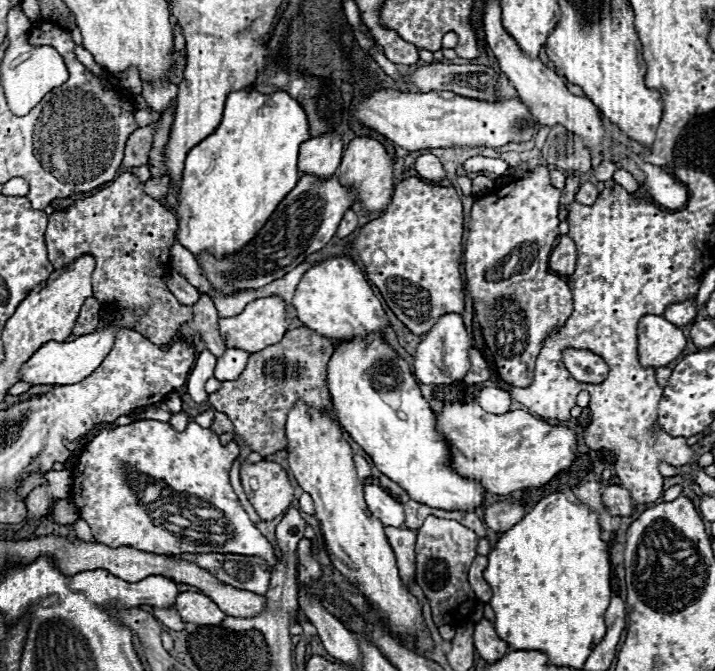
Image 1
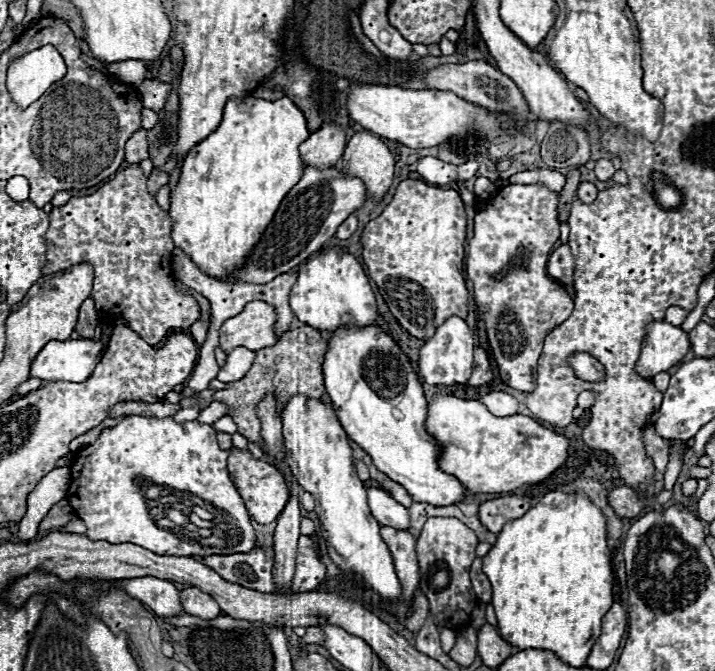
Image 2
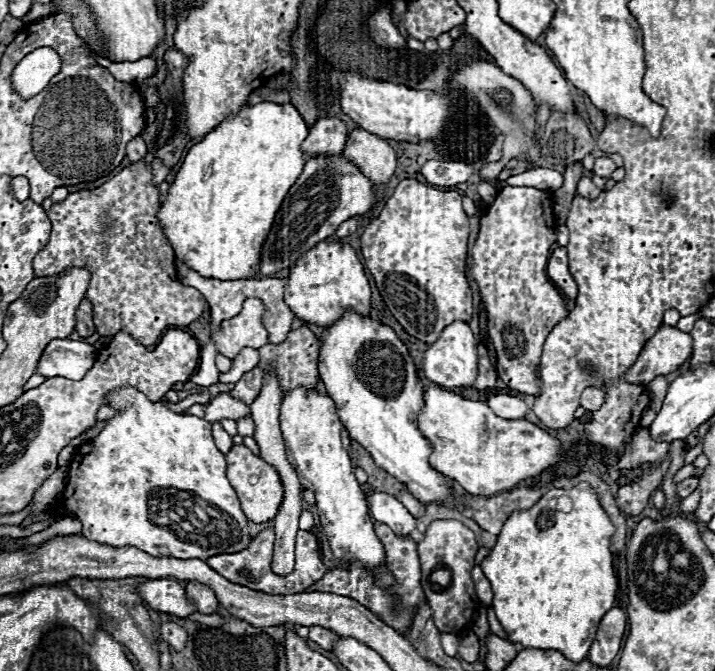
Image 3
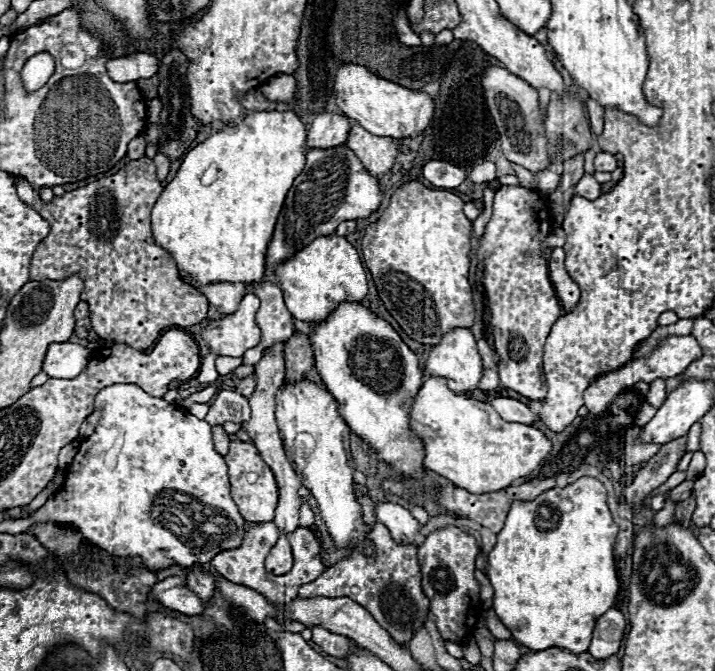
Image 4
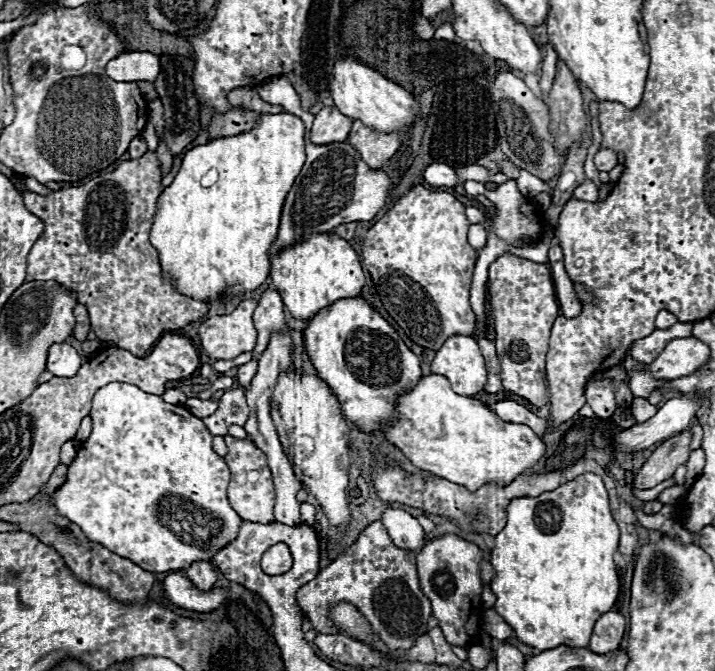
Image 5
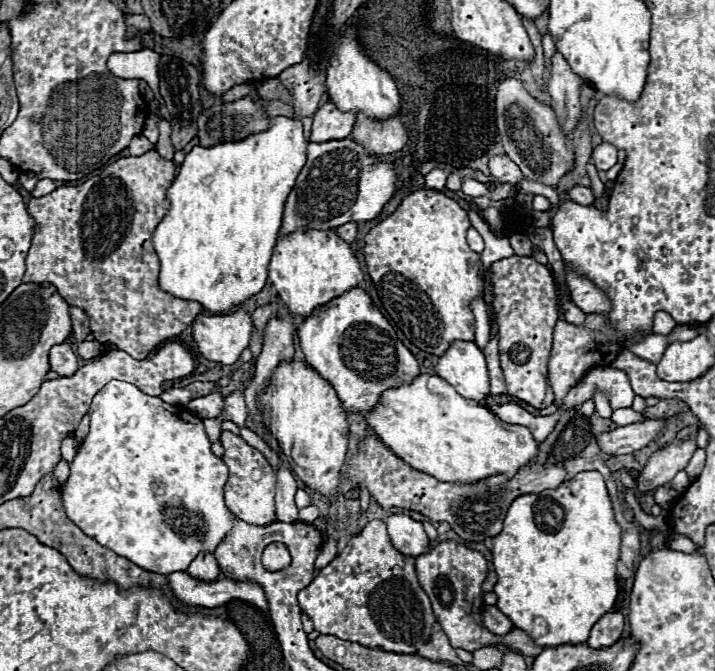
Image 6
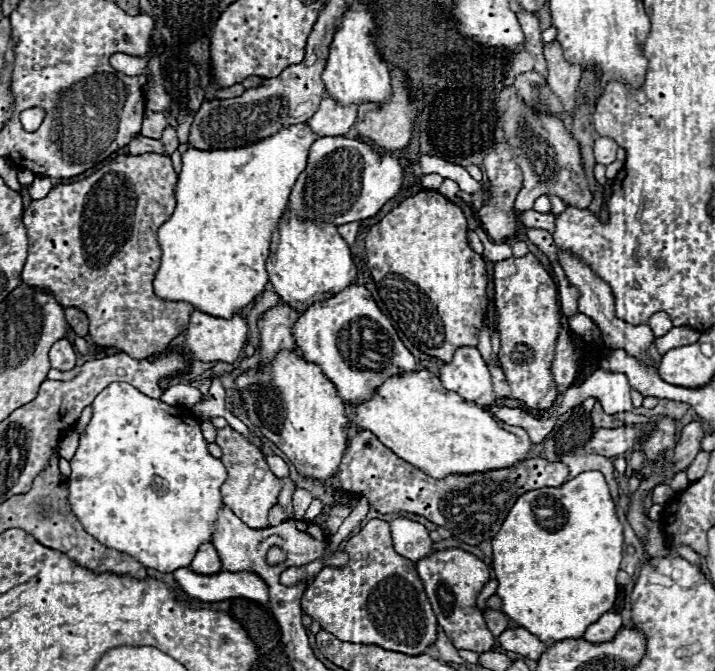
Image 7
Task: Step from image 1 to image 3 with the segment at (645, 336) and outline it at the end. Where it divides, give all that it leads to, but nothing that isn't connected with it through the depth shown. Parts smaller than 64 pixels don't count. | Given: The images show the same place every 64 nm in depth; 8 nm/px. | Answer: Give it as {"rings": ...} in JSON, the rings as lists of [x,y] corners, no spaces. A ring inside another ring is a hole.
{"rings":[[[660,326],[646,342],[638,360],[624,372],[630,384],[650,384],[656,376],[676,372],[692,356],[692,336],[674,326]]]}

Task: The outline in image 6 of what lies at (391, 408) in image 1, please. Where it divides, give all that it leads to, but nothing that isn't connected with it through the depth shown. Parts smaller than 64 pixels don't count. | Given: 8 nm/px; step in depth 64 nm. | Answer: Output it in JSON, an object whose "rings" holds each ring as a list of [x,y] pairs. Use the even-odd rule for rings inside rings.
{"rings":[[[360,288],[314,308],[298,326],[298,340],[306,362],[334,386],[348,412],[362,414],[372,410],[384,390],[412,382],[420,374],[414,354],[398,340],[396,330]]]}

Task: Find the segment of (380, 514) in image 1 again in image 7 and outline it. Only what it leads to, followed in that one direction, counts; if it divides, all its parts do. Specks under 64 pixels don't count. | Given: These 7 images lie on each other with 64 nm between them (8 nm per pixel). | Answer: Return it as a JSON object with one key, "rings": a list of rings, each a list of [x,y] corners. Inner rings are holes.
{"rings":[[[396,518],[390,522],[390,528],[394,538],[394,548],[398,550],[398,554],[402,554],[402,558],[418,562],[434,552],[426,526],[406,518]]]}

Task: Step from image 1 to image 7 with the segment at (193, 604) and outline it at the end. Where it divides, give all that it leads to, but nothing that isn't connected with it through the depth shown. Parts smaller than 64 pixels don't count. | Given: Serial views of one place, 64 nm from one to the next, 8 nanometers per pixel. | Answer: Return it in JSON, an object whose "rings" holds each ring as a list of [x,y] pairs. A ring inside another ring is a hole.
{"rings":[[[206,542],[206,544],[202,544],[198,548],[198,552],[196,552],[190,568],[194,572],[200,572],[200,574],[216,574],[222,568],[222,560],[220,560],[216,548],[210,542]]]}

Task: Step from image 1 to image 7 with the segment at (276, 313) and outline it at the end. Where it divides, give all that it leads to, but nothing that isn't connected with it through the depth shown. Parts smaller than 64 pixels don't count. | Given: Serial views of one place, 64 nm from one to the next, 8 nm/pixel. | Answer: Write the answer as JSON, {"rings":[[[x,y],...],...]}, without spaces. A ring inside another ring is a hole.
{"rings":[[[194,310],[186,326],[184,348],[192,360],[232,364],[246,344],[246,334],[242,316],[216,318]]]}

